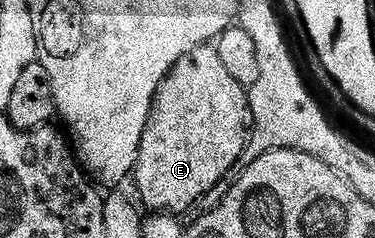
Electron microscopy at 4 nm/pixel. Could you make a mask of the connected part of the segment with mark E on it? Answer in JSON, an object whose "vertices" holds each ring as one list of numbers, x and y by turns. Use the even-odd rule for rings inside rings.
{"vertices":[[205,45,194,49,190,53,186,53,174,65,174,69,170,69,170,73,162,81,162,85,158,85,156,96,152,102,152,108,148,114,146,121,146,129,142,133,142,141,140,148,136,154,136,169,134,172,134,180,136,179,136,191,140,194,139,202,149,207,152,213,167,213,177,217,183,216,183,211,188,211,203,195,208,195,228,174,233,174,232,166,240,163,242,153,248,144,248,136,250,134,250,124,252,123,252,104,250,102,249,92,242,85,238,85,238,81,234,81,234,77,230,77,223,62,218,58,218,49,215,45]]}

